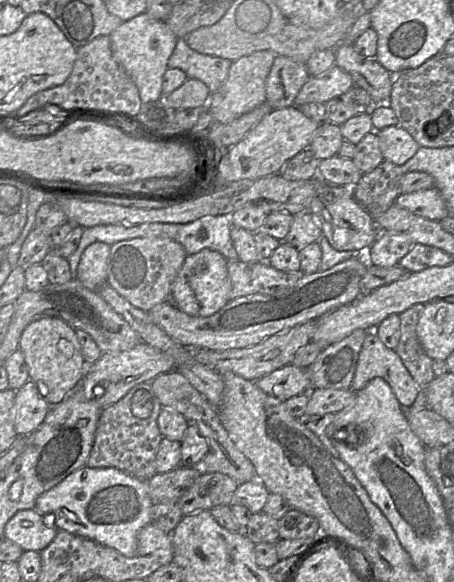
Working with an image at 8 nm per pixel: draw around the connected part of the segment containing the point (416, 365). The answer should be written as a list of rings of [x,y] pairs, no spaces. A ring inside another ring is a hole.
[[[415,304],[399,314],[400,340],[395,349],[420,390],[425,390],[435,377],[432,368],[434,360],[426,354],[416,334],[424,307],[425,304]]]

